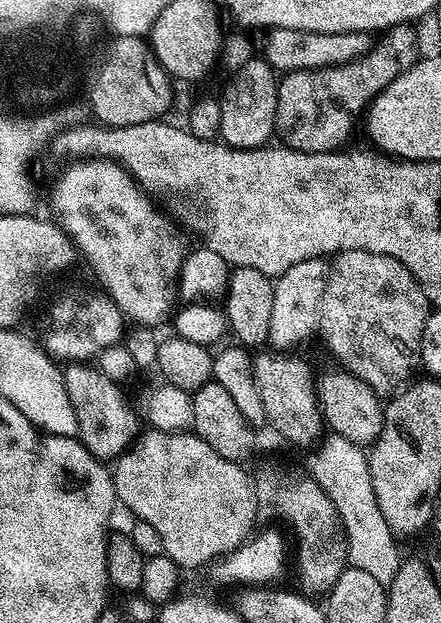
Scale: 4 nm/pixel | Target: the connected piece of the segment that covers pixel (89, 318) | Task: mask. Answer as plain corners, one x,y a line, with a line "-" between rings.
66,294
54,302
50,310
50,331
46,334
44,349
55,360
81,361
97,359
98,353
123,341
124,313
109,294

